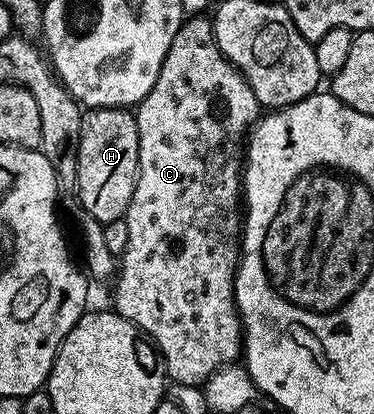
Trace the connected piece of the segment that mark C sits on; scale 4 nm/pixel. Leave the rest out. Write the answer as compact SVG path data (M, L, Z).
M188 17L180 24L178 33L174 33L174 41L170 41L170 49L166 53L166 57L162 61L162 69L158 69L158 81L154 81L154 89L150 89L150 93L146 93L146 97L141 103L136 104L134 108L136 124L138 125L138 165L136 166L136 184L134 185L134 193L130 197L130 205L128 212L124 215L126 221L126 245L124 246L123 255L118 259L118 274L114 280L116 286L116 303L114 310L122 317L126 317L135 325L147 338L151 339L161 360L162 366L166 372L167 378L173 384L184 383L187 386L203 385L208 382L209 377L216 372L218 367L231 364L232 359L241 354L242 351L242 328L236 310L236 302L234 300L234 280L236 278L236 264L240 258L240 241L242 238L242 147L236 142L243 140L249 134L250 128L261 118L262 108L260 103L254 97L254 89L250 89L250 85L244 80L244 75L228 58L222 54L216 47L216 38L212 32L212 20L208 17Z

